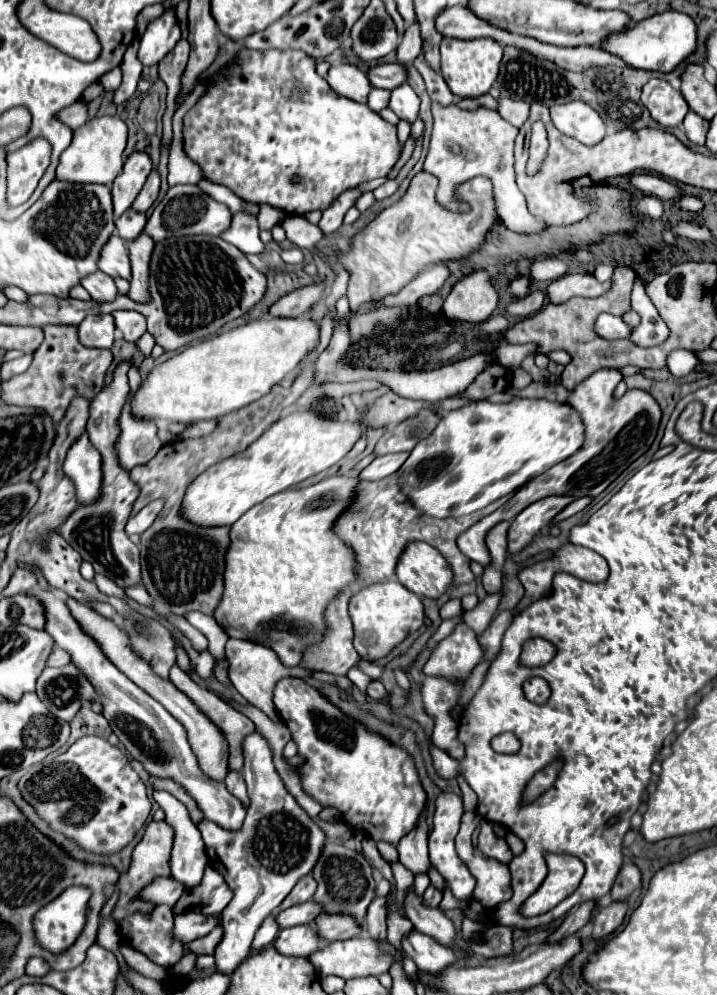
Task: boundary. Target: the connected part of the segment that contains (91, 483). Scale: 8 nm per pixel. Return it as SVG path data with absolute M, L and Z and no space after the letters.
M88 436L78 438L64 460L64 474L76 486L80 506L96 504L102 496L102 456Z

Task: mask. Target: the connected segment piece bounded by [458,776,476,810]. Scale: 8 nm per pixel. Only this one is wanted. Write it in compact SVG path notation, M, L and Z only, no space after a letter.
M458 776L458 786L462 790L462 798L464 798L464 810L474 810L476 808L476 796L474 792L468 788L464 776Z

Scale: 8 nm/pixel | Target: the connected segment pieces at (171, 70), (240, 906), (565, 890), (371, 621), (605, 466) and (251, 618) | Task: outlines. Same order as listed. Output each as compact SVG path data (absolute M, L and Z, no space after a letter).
M180 40L176 44L176 48L172 52L168 52L168 56L158 64L158 72L160 78L166 82L167 86L167 99L166 110L162 117L163 134L161 139L162 145L170 145L173 138L172 131L172 117L176 111L176 94L180 90L180 76L186 68L188 62L188 52L190 52L190 44L186 40Z
M258 732L244 740L242 774L250 798L250 808L242 828L226 830L208 820L202 820L198 826L206 844L208 858L216 862L218 856L218 862L226 874L224 880L234 892L230 904L222 912L224 938L214 952L216 970L226 974L232 974L238 964L246 960L262 920L282 904L282 900L290 894L300 878L314 870L326 842L324 830L298 806L296 798L286 790L272 764L272 750Z
M548 854L548 876L542 886L522 904L524 916L536 916L552 910L562 898L578 888L584 876L584 864L572 854Z
M384 582L362 588L350 598L350 616L354 622L354 648L362 660L376 662L388 656L404 638L428 622L420 596L406 590L400 582Z
M628 390L622 398L608 396L608 404L596 404L590 410L592 412L578 412L586 432L586 440L582 442L582 448L574 452L570 458L566 458L564 462L552 466L548 472L530 480L504 506L500 506L496 512L482 518L474 526L470 526L464 534L460 534L458 548L462 550L462 554L466 554L470 560L476 560L483 567L488 566L490 556L484 544L484 536L492 526L496 526L502 520L514 520L526 506L546 496L570 496L570 498L598 496L654 442L654 436L660 424L660 414L656 410L656 400L648 392Z
M336 476L304 490L280 492L256 504L232 524L232 546L226 554L226 588L222 604L214 612L214 618L228 636L248 638L272 648L286 666L300 666L306 648L324 640L328 630L324 612L328 604L358 578L358 556L334 530L338 518L354 504L358 482L358 478Z

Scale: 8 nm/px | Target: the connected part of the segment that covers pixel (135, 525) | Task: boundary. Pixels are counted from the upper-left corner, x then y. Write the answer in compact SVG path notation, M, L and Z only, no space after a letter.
M162 498L150 502L150 504L144 506L136 516L132 516L132 518L128 520L126 532L128 532L128 534L142 534L144 530L148 530L148 528L154 524L154 520L156 520L156 516L160 514L162 508L164 508L164 500L162 500Z

